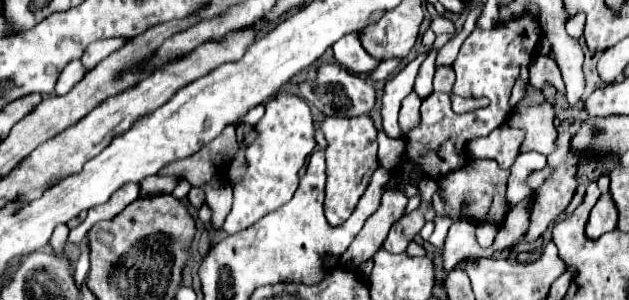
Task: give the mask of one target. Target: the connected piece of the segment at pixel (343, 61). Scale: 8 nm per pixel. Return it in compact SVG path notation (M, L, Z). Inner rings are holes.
M351 33L339 39L333 45L333 51L335 51L337 63L349 69L351 73L371 73L380 63L363 49L359 41L359 33Z

